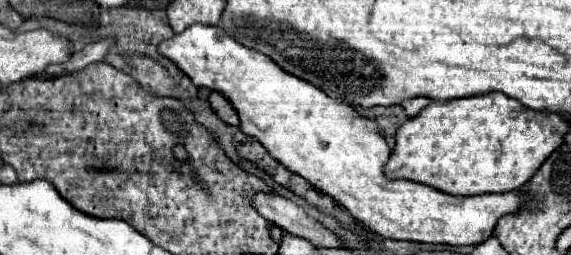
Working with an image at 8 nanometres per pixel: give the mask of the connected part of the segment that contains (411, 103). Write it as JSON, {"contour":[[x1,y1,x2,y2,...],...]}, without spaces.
{"contour":[[414,97,414,99,408,99,406,103,402,103,402,107,406,109,406,113,412,117,412,115,418,115,424,107,428,105,428,99,426,97]]}

